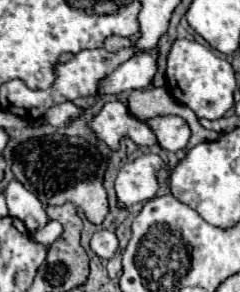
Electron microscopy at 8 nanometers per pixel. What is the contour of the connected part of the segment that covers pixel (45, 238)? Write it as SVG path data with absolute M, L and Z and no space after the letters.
M49 221L47 225L39 227L39 231L31 231L31 239L43 247L49 247L59 235L61 235L63 227L59 221Z

